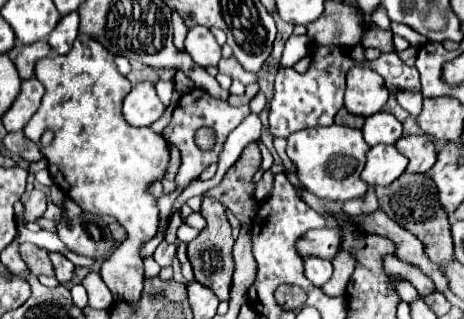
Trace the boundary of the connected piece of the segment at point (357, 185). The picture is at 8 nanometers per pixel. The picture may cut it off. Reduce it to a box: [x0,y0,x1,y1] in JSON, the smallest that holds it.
[287,124,369,202]

